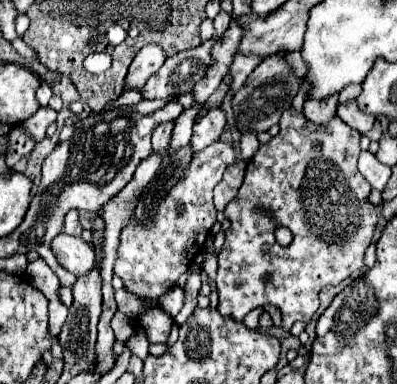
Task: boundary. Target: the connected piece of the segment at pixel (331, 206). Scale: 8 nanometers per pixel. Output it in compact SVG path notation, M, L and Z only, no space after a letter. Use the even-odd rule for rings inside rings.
M286 109L278 125L280 133L262 145L248 161L246 177L236 199L224 209L224 215L232 225L226 231L224 249L218 255L216 289L220 297L218 311L224 317L242 321L252 309L272 303L282 311L284 331L290 331L296 321L308 323L312 319L320 305L318 293L322 287L338 285L362 267L362 257L372 241L380 207L372 207L366 201L370 183L356 169L360 153L360 133L356 129L348 127L338 117L326 125L316 125L296 109ZM262 211L272 211L274 217L268 217ZM278 225L292 231L292 243L286 247L280 247L274 239L274 229Z

